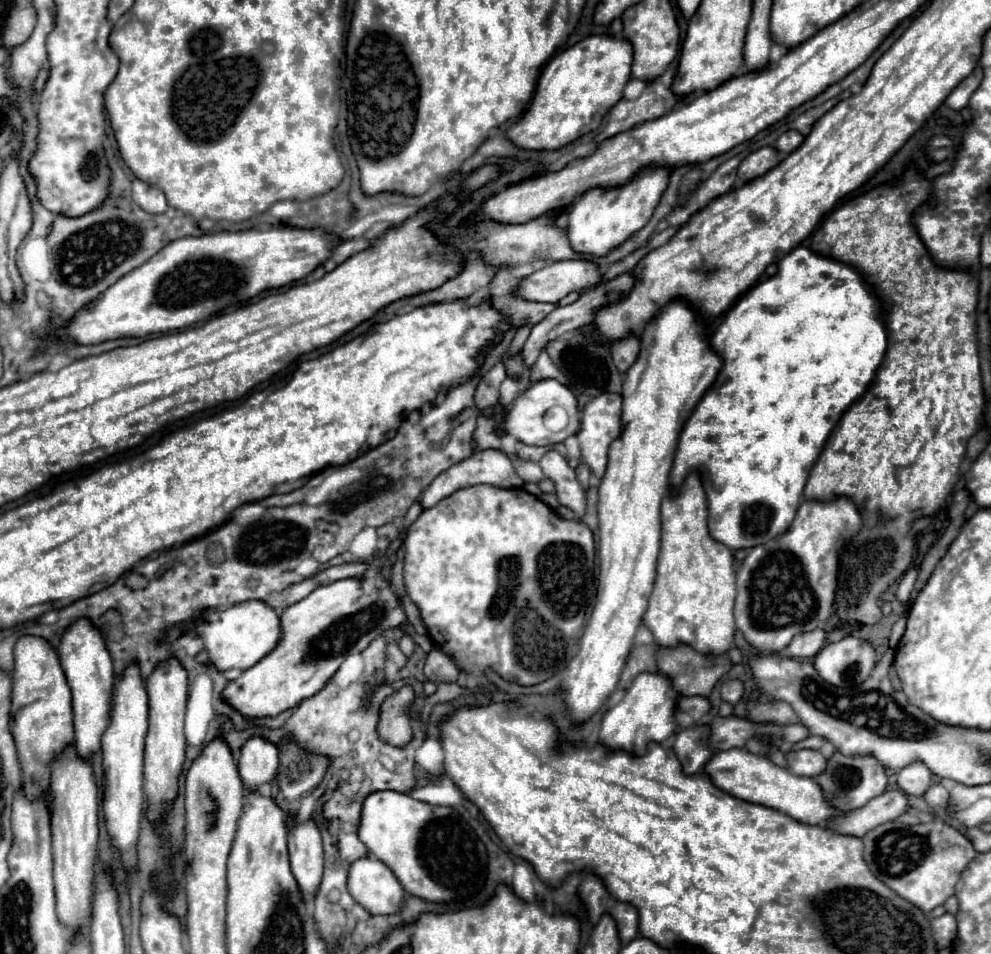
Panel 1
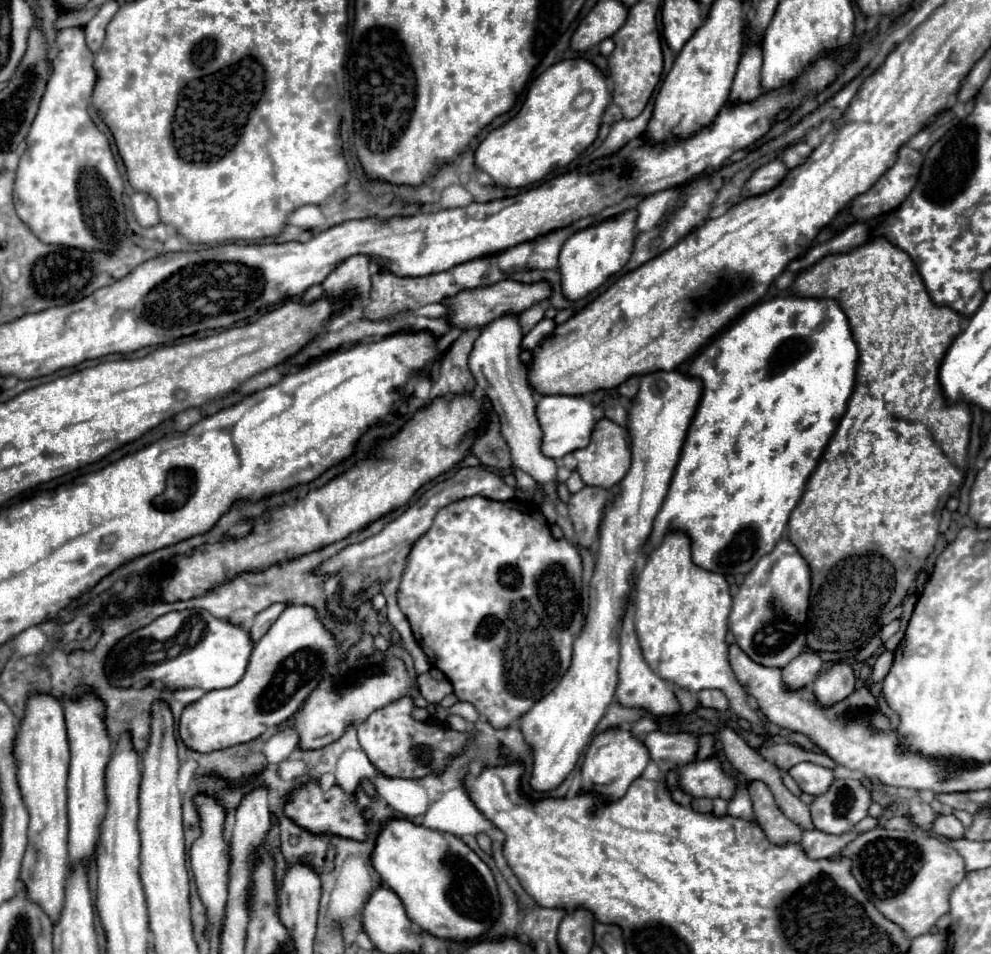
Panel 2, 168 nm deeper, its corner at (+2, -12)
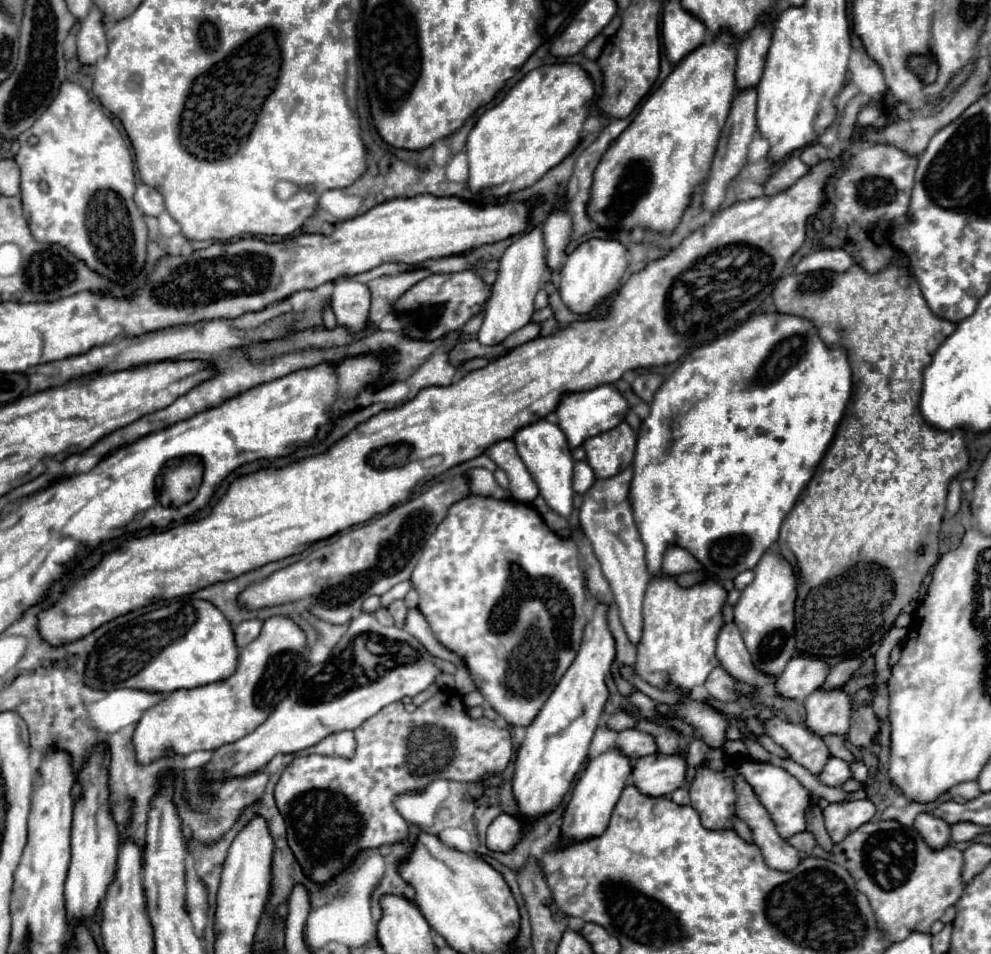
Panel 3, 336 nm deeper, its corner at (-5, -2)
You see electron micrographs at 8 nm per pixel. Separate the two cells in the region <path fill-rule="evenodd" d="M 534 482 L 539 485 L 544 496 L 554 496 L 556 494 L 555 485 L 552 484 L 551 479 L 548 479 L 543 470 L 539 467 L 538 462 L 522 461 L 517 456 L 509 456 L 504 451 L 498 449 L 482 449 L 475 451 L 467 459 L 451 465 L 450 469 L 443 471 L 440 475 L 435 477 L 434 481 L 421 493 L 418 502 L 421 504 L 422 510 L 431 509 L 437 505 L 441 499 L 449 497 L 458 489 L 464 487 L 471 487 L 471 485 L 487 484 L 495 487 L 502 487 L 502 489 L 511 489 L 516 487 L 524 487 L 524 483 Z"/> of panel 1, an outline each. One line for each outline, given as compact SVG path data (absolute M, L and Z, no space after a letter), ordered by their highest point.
M482 449L481 451L476 450L467 457L467 459L463 459L463 461L455 463L455 465L451 465L450 469L443 471L443 473L435 477L429 487L421 493L418 502L421 504L422 510L431 509L431 507L437 505L441 499L449 497L449 495L452 495L452 493L455 493L458 489L480 484L502 487L502 489L524 487L523 480L514 472L511 456L498 449Z
M517 456L512 457L512 466L514 466L514 472L519 475L519 478L524 483L534 482L539 485L544 496L554 496L556 494L555 485L552 484L551 479L548 479L543 470L539 467L538 462L522 461Z

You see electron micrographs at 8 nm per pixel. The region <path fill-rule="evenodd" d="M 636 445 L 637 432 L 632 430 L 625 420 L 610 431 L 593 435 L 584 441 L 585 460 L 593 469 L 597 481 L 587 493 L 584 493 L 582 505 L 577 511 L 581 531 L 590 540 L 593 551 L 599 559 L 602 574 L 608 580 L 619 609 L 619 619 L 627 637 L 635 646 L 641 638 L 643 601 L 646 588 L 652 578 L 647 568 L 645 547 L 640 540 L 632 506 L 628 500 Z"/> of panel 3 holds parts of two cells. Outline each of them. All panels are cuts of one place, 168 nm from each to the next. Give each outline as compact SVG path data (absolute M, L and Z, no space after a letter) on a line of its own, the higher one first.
M624 420L610 431L584 441L585 460L597 479L609 479L632 466L636 445L637 432Z
M633 466L609 479L597 479L592 488L584 493L584 499L577 514L581 531L592 545L601 564L604 578L608 580L614 601L619 609L619 619L627 637L637 646L643 629L642 609L646 588L651 583L648 572L645 547L640 540L628 490L633 477Z

